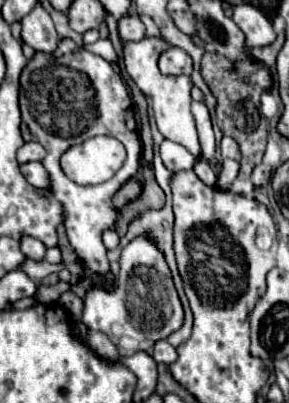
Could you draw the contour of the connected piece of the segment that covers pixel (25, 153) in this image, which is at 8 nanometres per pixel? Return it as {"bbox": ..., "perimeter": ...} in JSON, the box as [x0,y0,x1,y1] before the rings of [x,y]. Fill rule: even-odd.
{"bbox":[18,141,46,163],"perimeter":[[[30,141],[30,143],[24,143],[20,149],[18,149],[18,161],[20,163],[28,163],[28,161],[42,161],[46,155],[46,149],[36,143],[36,141]]]}

